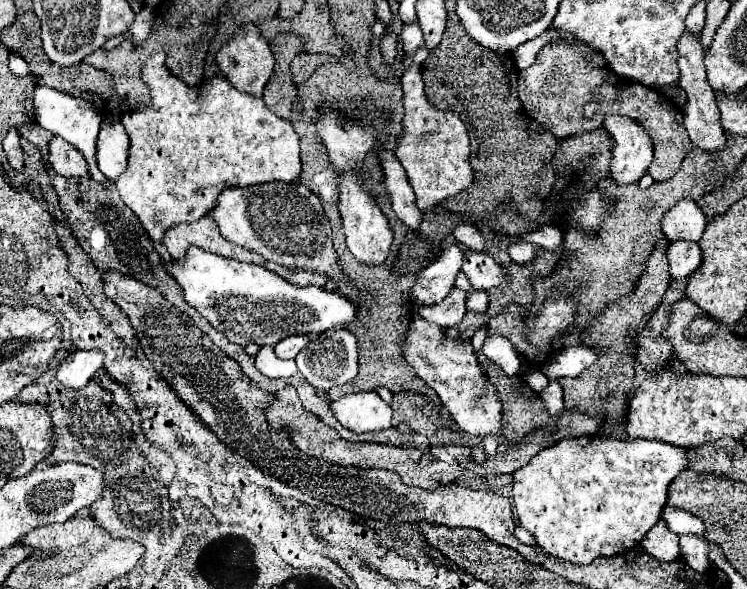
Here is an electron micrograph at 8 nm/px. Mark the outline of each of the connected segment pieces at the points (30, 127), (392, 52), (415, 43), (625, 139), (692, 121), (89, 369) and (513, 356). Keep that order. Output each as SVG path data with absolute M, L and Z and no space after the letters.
M26 124L26 126L20 128L20 134L22 134L22 138L26 138L30 144L38 146L40 152L42 152L42 156L46 156L46 150L48 150L46 146L48 146L48 140L52 138L52 132L44 130L44 128L38 126L38 124Z
M386 34L386 36L382 38L382 56L384 56L384 62L388 64L388 67L394 65L394 60L396 60L396 56L398 56L396 48L398 48L398 38L396 38L394 34Z
M410 22L410 24L402 24L402 32L400 32L400 40L402 40L402 48L408 56L412 56L416 52L416 48L424 46L424 38L422 38L422 30L418 26L418 22Z
M608 116L606 130L614 138L610 178L614 184L638 182L652 162L652 142L640 124L624 116Z
M684 30L684 34L680 36L680 42L678 42L678 68L680 68L678 84L688 94L688 104L684 108L684 126L688 130L690 140L696 146L700 146L704 150L722 150L726 144L726 138L724 138L724 130L720 124L720 110L716 106L714 92L706 82L706 70L704 70L702 60L704 60L704 50L700 46L700 40L696 36L692 36L688 30Z
M88 350L88 352L72 352L68 358L64 358L56 370L56 378L60 384L68 388L82 388L86 386L94 374L102 368L104 354L100 350Z
M490 334L486 338L486 342L482 346L482 354L486 358L490 358L492 362L496 362L506 374L518 374L518 370L522 366L520 354L514 350L510 340L500 334Z

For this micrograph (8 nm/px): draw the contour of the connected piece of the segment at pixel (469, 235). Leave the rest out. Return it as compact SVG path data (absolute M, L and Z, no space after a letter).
M466 224L456 226L454 236L456 236L456 240L458 240L460 244L464 244L464 246L470 248L470 250L478 250L478 252L486 252L486 250L488 250L486 240L482 238L482 234L480 234L474 226L466 226Z

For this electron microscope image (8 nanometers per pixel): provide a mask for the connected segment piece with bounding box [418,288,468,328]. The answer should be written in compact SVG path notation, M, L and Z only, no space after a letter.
M454 288L442 304L436 304L436 306L422 306L418 310L418 314L422 318L428 318L428 322L434 322L434 324L440 324L440 326L446 326L446 328L452 328L456 326L466 314L466 298L468 294L464 290L458 290Z

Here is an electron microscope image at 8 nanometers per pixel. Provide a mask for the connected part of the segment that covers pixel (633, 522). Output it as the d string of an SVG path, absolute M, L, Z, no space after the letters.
M578 436L578 438L566 438L542 452L538 452L524 468L514 472L514 484L512 484L512 498L514 498L514 508L516 508L516 518L520 522L522 528L526 528L536 544L550 556L560 558L560 560L568 560L574 564L588 564L594 558L602 558L602 556L616 556L616 554L624 554L628 550L632 550L634 546L640 544L640 540L644 538L644 534L660 520L662 510L666 506L666 494L668 494L668 484L676 478L676 474L680 474L684 470L688 462L688 450L686 448L678 448L678 446L668 446L666 442L658 442L658 440L616 440L616 438L600 438L600 436Z

